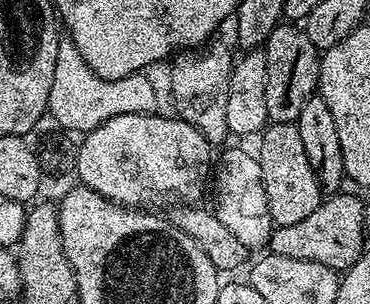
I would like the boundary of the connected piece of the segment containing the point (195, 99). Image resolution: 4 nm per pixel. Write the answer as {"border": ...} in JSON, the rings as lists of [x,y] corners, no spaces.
{"border":[[[233,19],[223,22],[220,31],[201,50],[186,50],[173,57],[170,68],[170,92],[174,95],[177,119],[188,122],[204,134],[211,146],[218,146],[228,136],[227,103],[229,78],[232,67],[230,51],[235,51],[236,26]]]}

